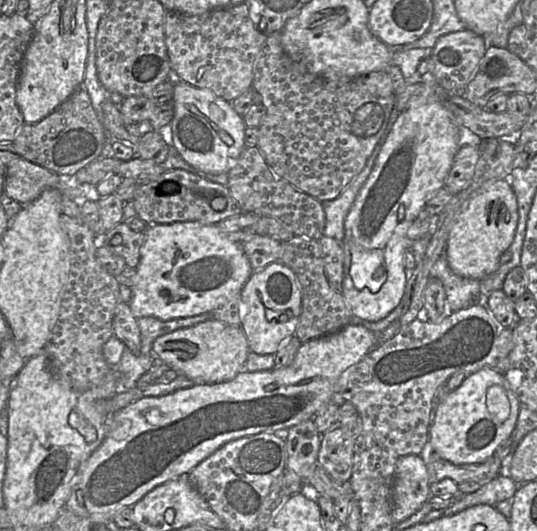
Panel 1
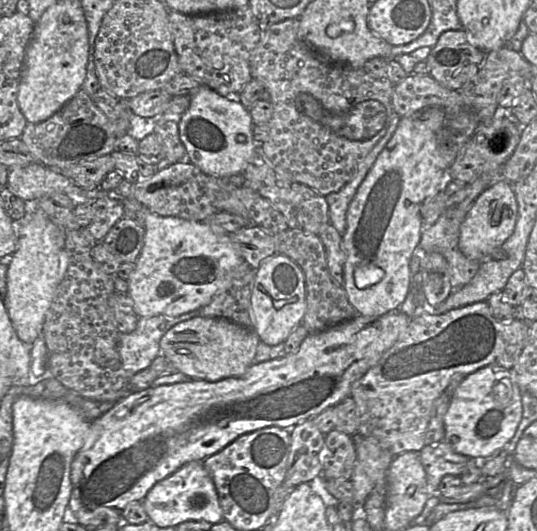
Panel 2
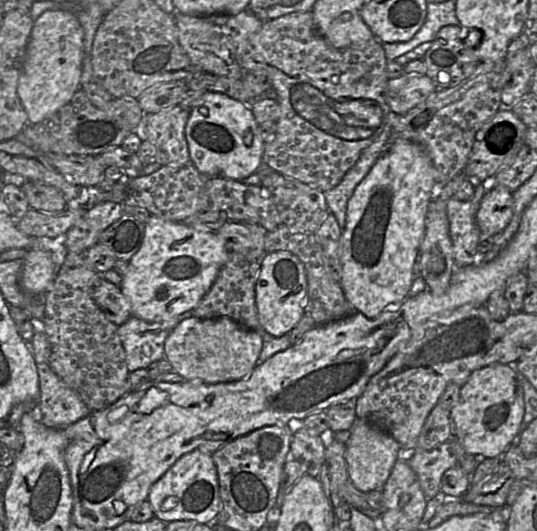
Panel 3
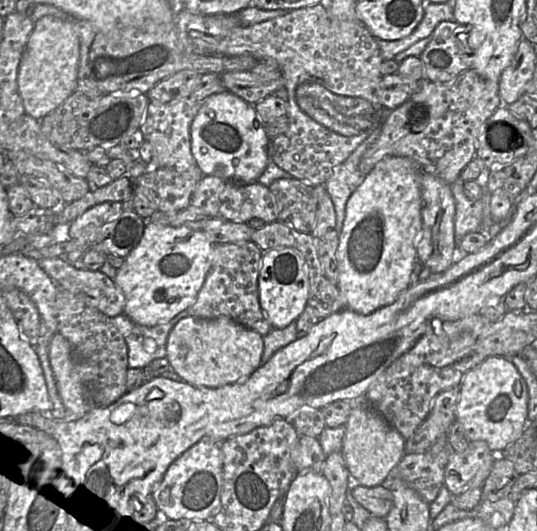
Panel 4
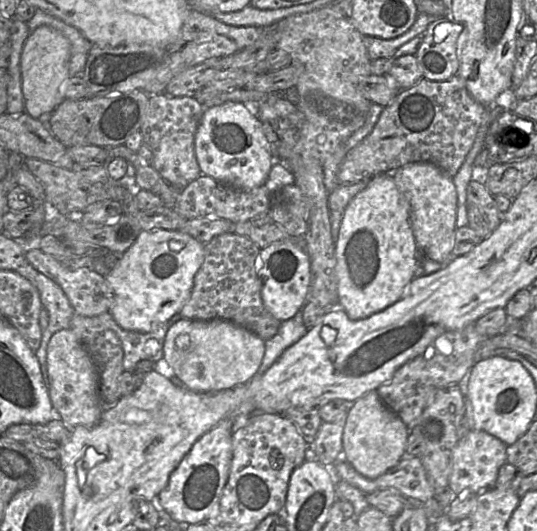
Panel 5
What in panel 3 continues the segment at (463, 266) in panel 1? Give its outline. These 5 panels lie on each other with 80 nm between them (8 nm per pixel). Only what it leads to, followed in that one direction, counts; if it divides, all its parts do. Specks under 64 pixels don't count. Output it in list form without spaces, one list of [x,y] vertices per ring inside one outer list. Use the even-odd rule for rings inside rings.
[[[492,184],[484,194],[476,214],[476,223],[483,238],[502,232],[513,216],[513,192]]]

